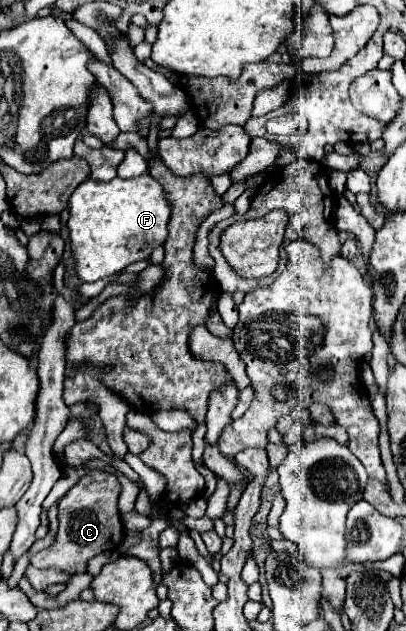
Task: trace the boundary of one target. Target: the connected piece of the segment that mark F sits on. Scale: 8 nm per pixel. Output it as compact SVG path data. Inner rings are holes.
M148 173L134 179L114 177L112 181L84 181L70 195L70 241L76 259L76 273L82 281L98 281L124 267L144 261L150 251L168 239L172 203L162 185Z

